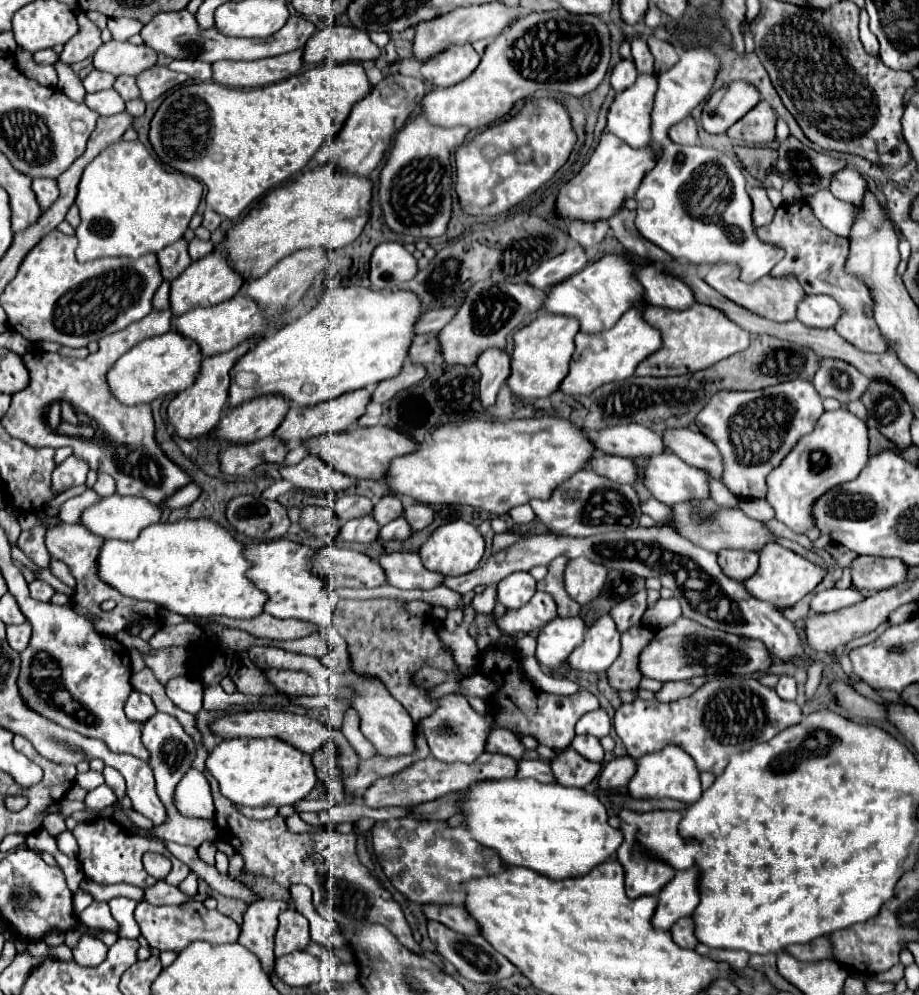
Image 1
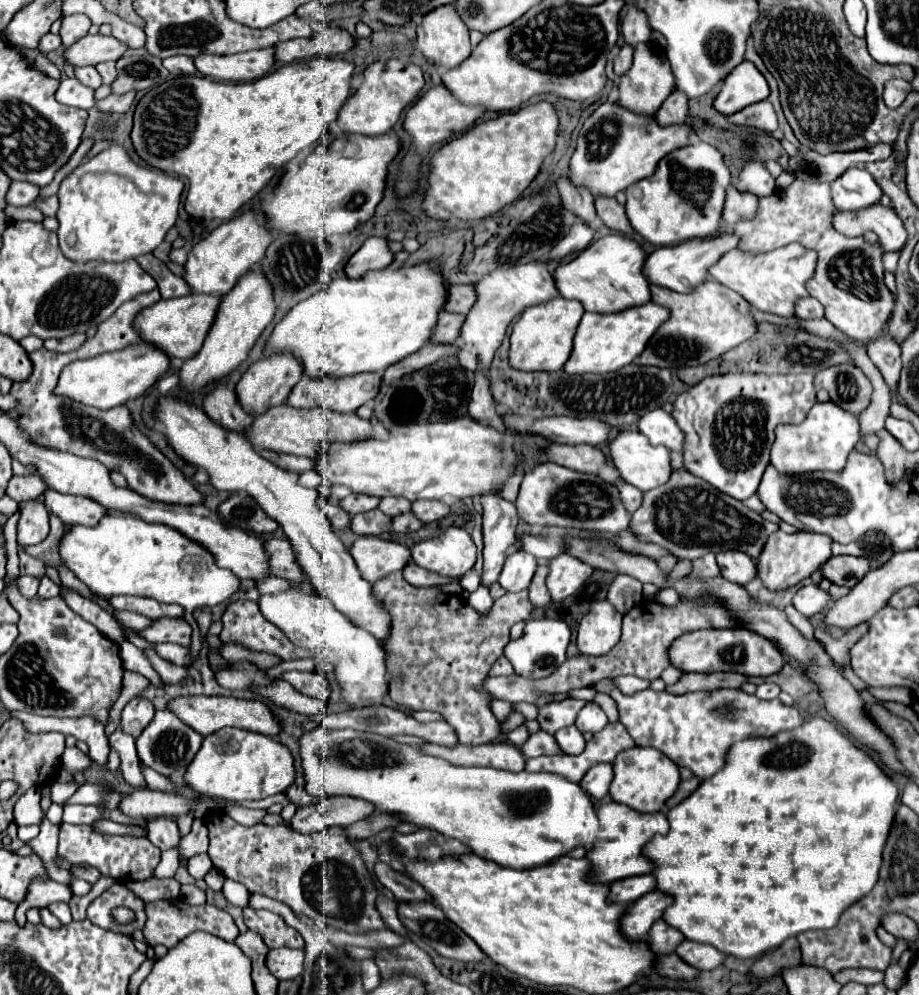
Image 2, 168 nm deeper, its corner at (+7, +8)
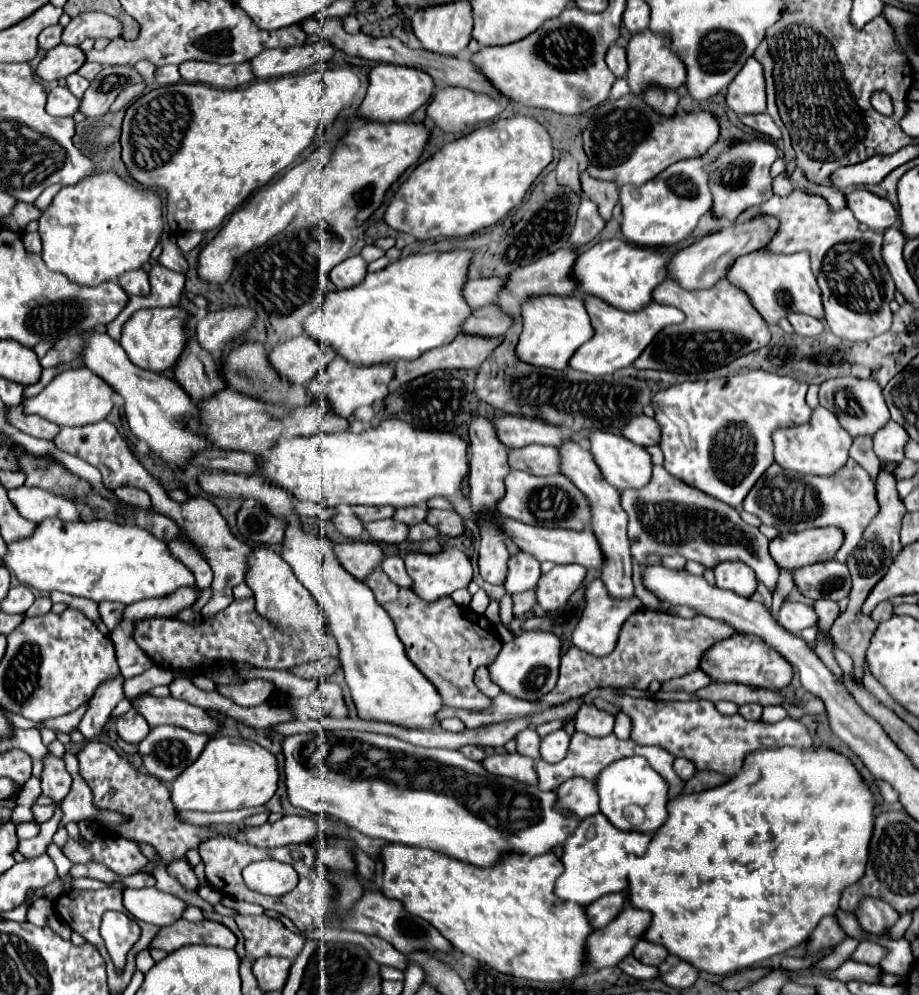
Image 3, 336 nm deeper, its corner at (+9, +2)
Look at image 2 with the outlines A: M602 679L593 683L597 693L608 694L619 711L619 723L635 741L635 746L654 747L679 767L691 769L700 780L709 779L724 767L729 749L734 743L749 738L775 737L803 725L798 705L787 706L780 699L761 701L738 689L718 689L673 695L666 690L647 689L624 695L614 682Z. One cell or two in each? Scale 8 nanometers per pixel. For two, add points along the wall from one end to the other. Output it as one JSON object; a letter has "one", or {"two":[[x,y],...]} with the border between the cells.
{"A":"one"}

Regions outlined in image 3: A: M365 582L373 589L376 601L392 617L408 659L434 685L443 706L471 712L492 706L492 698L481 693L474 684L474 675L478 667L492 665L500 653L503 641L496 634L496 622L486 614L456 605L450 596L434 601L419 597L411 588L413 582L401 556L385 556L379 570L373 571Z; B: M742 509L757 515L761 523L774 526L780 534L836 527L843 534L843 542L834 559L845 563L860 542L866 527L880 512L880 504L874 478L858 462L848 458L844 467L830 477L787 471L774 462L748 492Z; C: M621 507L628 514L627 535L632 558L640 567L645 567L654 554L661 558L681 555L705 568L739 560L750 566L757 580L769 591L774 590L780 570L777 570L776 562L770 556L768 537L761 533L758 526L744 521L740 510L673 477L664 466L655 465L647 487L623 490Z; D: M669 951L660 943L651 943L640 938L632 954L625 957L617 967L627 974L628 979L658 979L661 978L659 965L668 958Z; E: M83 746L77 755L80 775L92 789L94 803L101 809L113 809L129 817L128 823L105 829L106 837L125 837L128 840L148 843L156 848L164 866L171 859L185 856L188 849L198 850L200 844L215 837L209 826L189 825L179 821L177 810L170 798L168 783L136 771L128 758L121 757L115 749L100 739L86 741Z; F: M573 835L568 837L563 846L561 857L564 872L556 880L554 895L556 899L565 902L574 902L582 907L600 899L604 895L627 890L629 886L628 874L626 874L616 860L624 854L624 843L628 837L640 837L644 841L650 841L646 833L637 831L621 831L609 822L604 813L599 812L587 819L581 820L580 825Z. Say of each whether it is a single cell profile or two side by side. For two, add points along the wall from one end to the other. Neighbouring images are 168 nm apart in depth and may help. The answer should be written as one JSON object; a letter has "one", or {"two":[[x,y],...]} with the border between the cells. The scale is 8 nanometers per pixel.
{"A":{"two":[[381,567],[394,582],[400,586],[410,588]]},"B":"one","C":"one","D":{"two":[[632,954],[641,962],[658,967]]},"E":"one","F":"one"}

